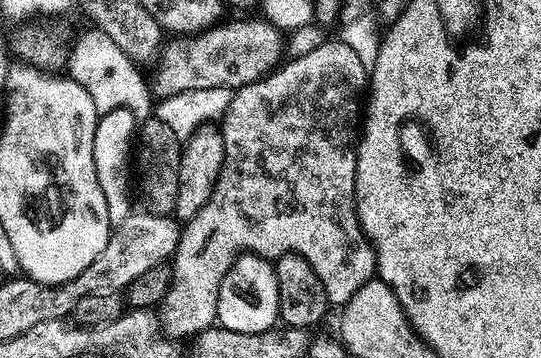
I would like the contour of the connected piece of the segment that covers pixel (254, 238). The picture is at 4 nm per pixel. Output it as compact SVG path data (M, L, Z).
M343 40L335 41L321 41L313 51L305 55L289 57L262 80L254 84L246 84L242 89L235 91L233 99L230 100L230 106L226 109L218 126L224 141L224 163L218 184L208 203L183 225L180 243L176 245L174 261L171 263L172 284L162 303L162 325L171 337L177 340L185 340L184 338L188 337L191 339L203 330L211 330L217 325L218 288L222 288L222 280L230 272L236 259L245 252L257 254L260 258L269 260L281 258L283 254L300 254L308 261L310 268L314 268L318 280L322 280L322 288L326 288L329 303L336 308L343 308L358 292L358 288L362 288L377 273L376 252L369 238L364 234L364 229L360 226L360 217L356 214L356 148L362 134L362 99L370 82L370 71Z

